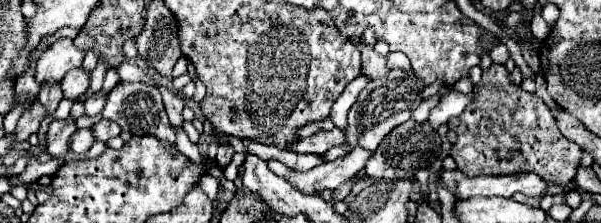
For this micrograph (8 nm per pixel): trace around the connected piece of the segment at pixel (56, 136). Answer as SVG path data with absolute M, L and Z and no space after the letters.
M71 117L63 119L63 121L53 121L47 131L47 153L53 159L69 153L69 139L75 131L77 131L77 127Z

